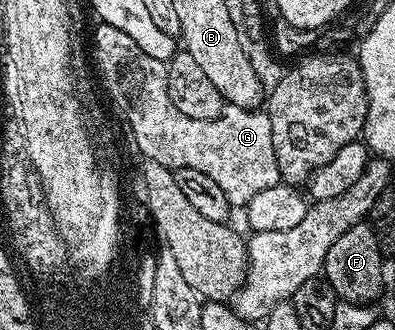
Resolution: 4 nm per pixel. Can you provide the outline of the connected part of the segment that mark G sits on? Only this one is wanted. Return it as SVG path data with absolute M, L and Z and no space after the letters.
M102 29L96 37L98 53L92 66L97 81L106 89L107 96L122 106L126 122L134 133L134 142L146 158L169 166L173 171L194 168L204 172L220 186L234 208L245 207L266 188L279 185L282 173L272 142L269 113L262 111L261 114L258 108L230 104L219 118L192 120L192 116L184 116L184 112L172 104L167 63L148 56L140 44L134 46L134 42L118 30Z

